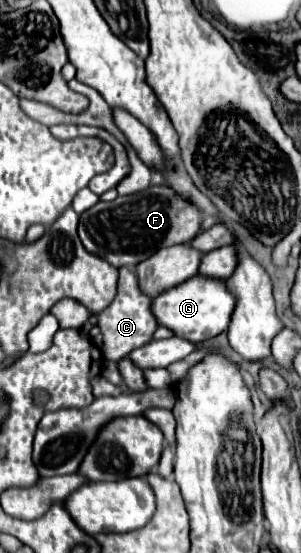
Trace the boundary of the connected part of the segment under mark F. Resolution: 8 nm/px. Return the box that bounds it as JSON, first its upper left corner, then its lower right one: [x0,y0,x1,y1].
[78,184,202,268]

